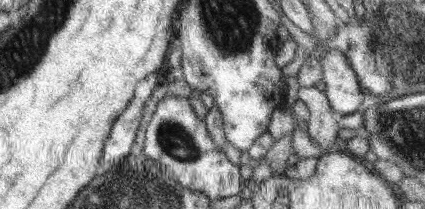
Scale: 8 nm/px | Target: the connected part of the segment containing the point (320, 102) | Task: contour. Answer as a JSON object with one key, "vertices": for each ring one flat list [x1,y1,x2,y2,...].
{"vertices":[[299,87,297,89,297,101,303,101,309,107,309,121,307,121,307,133,313,145,319,147,333,147,339,131,337,115,331,109,325,93,321,93,315,87]]}

